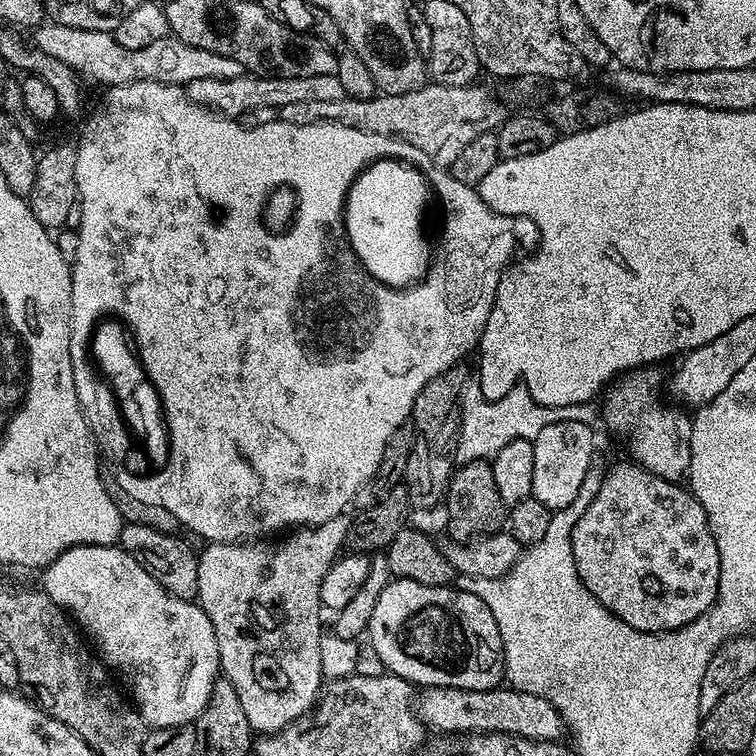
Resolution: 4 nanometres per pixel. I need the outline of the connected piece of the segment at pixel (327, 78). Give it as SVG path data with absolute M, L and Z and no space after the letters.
M245 74L238 78L198 78L186 86L188 97L203 108L210 108L229 118L243 117L245 112L258 106L270 106L280 109L289 102L338 102L344 97L342 82L330 74L322 74L314 78L290 78L269 74L257 76Z

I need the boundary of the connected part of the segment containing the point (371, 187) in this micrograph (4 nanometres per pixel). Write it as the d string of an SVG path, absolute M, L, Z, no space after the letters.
M377 160L369 164L348 189L348 199L344 201L344 227L352 234L368 232L366 267L378 286L384 288L388 282L394 282L416 288L418 280L426 275L426 254L436 252L440 238L446 235L442 234L442 222L424 224L428 196L430 200L430 185L425 176L412 165L398 160Z

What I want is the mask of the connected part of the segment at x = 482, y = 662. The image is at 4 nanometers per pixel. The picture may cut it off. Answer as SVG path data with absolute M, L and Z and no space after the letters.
M395 578L389 579L386 590L382 590L382 594L378 594L378 598L370 610L366 640L377 651L378 658L382 660L385 669L391 675L407 680L413 686L425 686L427 688L458 687L465 688L466 690L488 691L491 688L501 687L502 681L505 679L504 647L502 646L502 638L498 634L498 622L494 622L494 614L488 609L486 602L482 602L482 598L478 598L473 592L461 592L455 586L435 588L434 586L422 586L422 582L410 582L409 580L398 580Z

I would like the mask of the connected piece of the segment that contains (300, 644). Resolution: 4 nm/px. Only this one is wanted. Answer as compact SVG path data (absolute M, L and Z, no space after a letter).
M341 514L315 526L301 527L285 535L288 536L285 540L208 544L205 552L199 553L198 603L206 618L210 618L218 638L223 679L230 681L234 690L238 690L242 714L246 716L246 722L253 733L277 732L301 716L307 716L322 691L322 578L326 578L326 570L330 570L345 547L349 523L349 517Z

